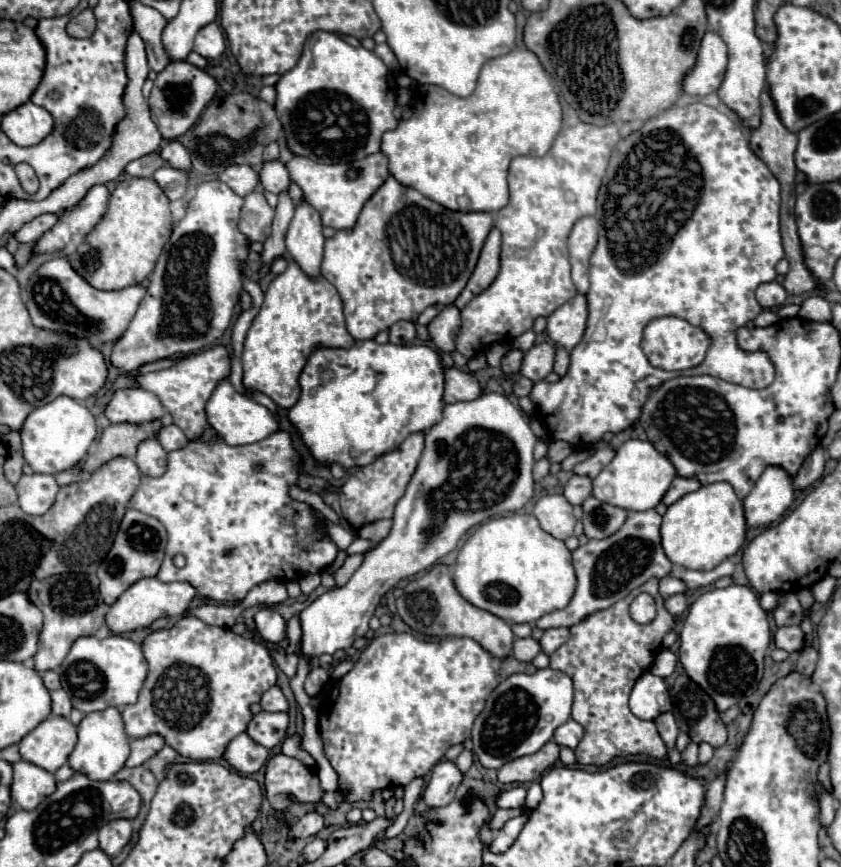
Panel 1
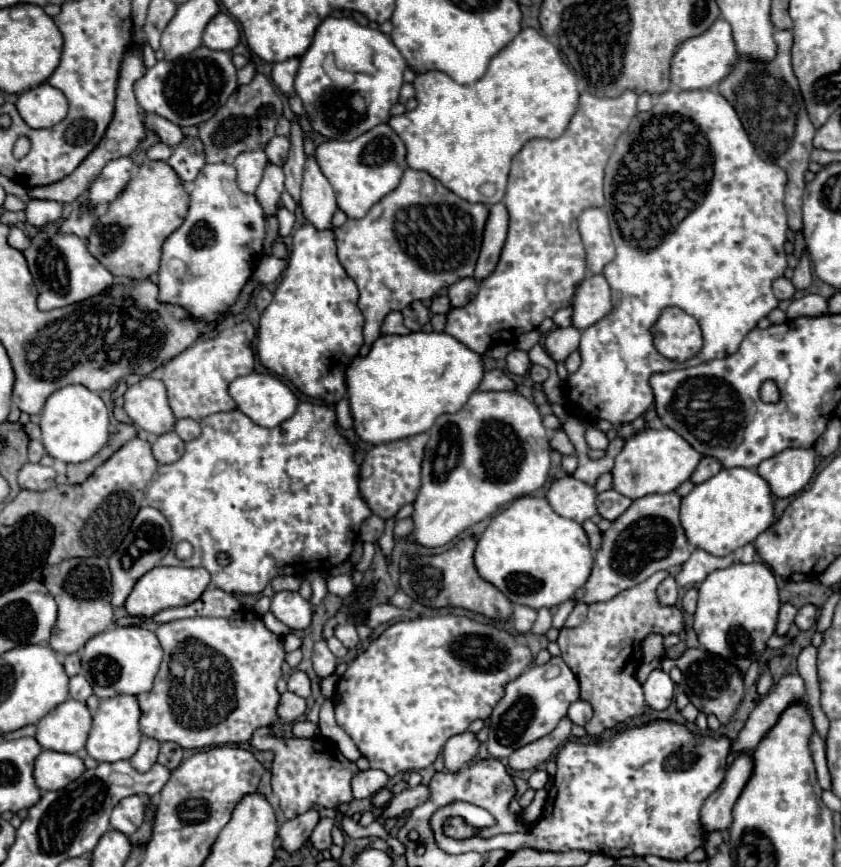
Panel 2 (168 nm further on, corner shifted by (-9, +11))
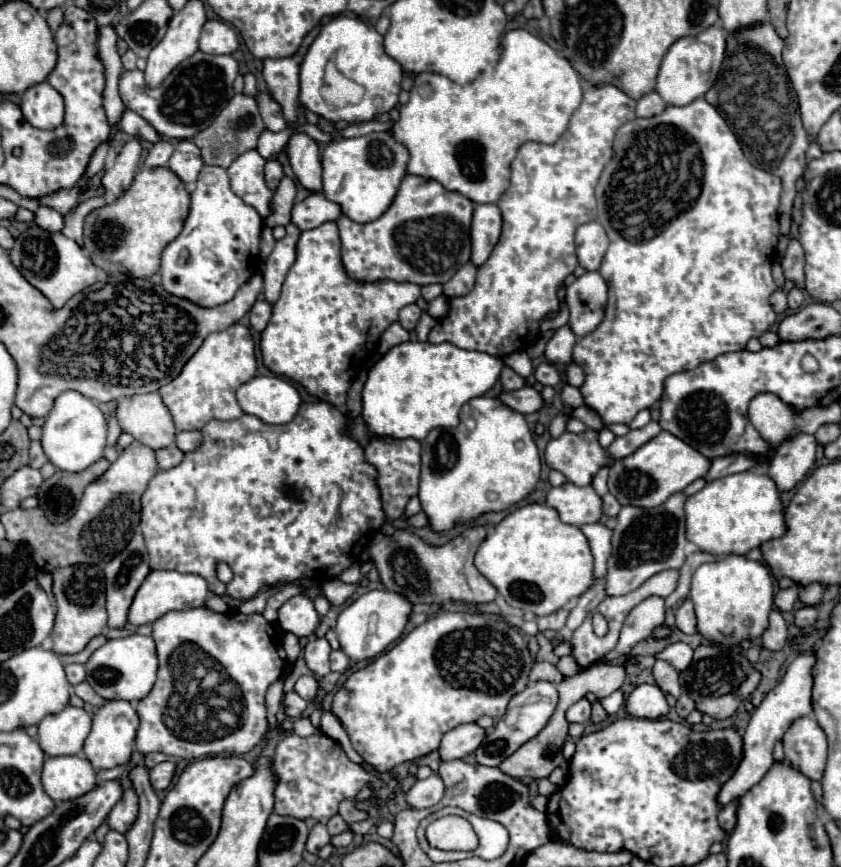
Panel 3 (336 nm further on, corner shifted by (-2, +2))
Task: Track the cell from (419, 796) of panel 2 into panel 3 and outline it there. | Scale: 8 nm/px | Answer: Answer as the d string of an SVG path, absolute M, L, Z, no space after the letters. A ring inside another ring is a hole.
M434 771L428 779L416 781L416 785L406 793L406 801L414 809L424 809L436 805L444 795L444 783Z

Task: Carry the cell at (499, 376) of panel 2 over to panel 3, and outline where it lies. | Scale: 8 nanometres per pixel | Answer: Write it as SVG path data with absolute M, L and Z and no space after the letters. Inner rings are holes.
M526 385L518 391L510 391L510 393L500 393L500 401L506 403L508 407L516 409L518 413L536 413L544 407L544 399L542 393L536 391L534 387Z

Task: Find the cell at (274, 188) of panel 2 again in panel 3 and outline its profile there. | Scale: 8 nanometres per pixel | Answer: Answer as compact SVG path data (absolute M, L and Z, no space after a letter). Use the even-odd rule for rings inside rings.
M268 159L264 171L266 171L266 183L268 183L268 187L270 187L270 189L276 189L278 183L280 183L280 179L284 177L282 163L280 163L278 159Z

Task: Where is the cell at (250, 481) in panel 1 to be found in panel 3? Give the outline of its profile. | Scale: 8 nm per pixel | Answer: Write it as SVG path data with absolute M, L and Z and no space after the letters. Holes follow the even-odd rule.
M324 401L302 403L296 417L284 425L268 425L248 413L244 413L242 417L238 417L234 421L218 421L218 419L208 421L206 427L202 429L202 435L204 435L202 445L196 451L190 451L180 465L166 469L166 471L158 471L142 495L140 529L146 539L146 549L150 555L150 569L174 569L180 573L196 573L208 581L208 589L212 593L216 593L220 597L228 595L228 597L234 597L240 601L252 599L258 591L262 591L264 587L272 587L276 583L290 583L296 579L338 577L344 569L348 569L352 565L354 555L362 551L362 547L368 543L368 539L374 535L374 531L378 531L386 521L382 501L380 501L380 489L376 483L376 467L364 459L362 445L356 439L352 439L350 433L346 433L346 429L348 429L346 415L338 407L324 403ZM218 563L226 563L232 569L234 579L230 583L218 581L218 577L216 577Z

